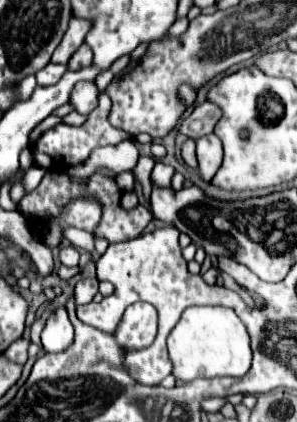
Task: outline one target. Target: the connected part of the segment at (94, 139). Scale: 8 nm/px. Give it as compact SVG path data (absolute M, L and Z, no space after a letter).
M101 93L101 99L99 99L99 105L87 115L87 121L79 127L71 127L71 125L57 125L53 129L49 129L47 133L43 133L35 147L33 147L33 163L39 165L39 167L45 167L49 171L67 171L69 167L77 165L77 163L83 163L91 151L95 147L105 147L105 145L117 145L125 139L133 141L133 135L127 135L125 131L121 129L115 129L107 117L109 117L109 109L111 109L111 103L109 103L109 97L105 93Z

